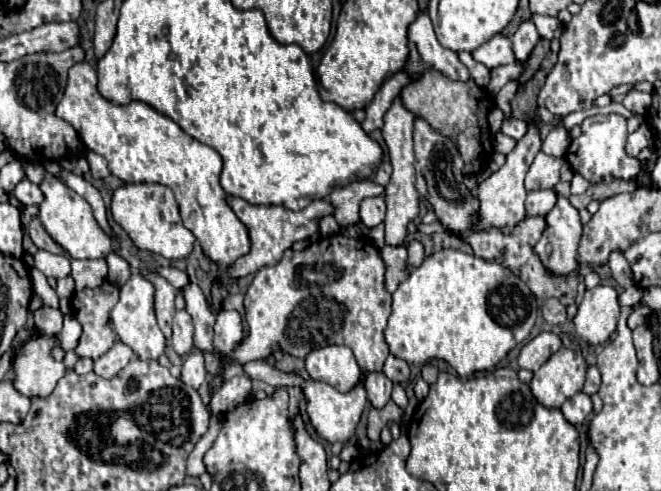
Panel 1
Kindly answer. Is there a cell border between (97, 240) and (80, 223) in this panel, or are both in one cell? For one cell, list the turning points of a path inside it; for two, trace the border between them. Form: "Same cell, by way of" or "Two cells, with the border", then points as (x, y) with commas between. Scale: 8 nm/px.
Same cell, by way of (88, 233)

